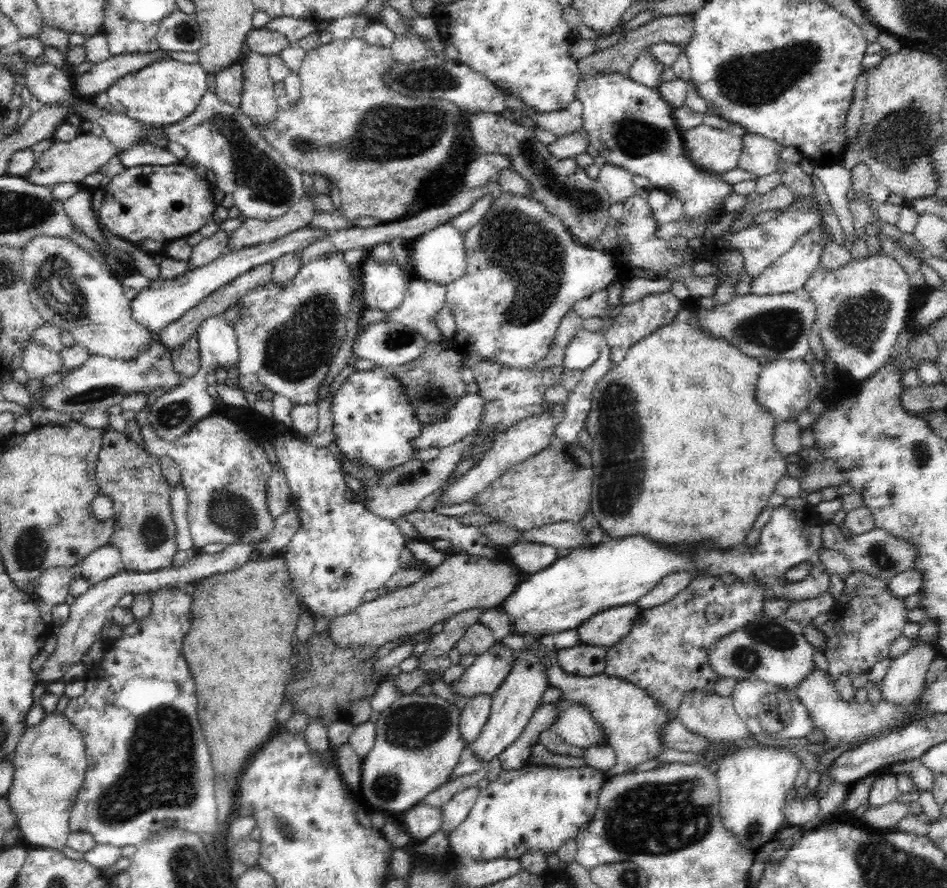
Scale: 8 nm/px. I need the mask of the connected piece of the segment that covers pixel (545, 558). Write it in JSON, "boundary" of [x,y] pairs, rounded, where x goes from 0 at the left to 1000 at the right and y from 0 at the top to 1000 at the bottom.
{"boundary":[[[547,609],[535,618],[535,631],[558,648],[579,640],[589,628],[588,618],[578,613]]]}

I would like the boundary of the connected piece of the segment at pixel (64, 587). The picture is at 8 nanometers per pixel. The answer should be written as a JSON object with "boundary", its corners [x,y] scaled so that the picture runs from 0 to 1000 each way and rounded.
{"boundary":[[[59,637],[45,642],[40,650],[37,668],[49,681],[61,681],[74,675],[72,660],[76,653],[73,639]]]}

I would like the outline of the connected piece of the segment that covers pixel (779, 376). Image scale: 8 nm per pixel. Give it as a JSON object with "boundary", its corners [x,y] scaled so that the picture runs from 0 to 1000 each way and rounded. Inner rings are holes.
{"boundary":[[[815,405],[810,409],[803,419],[798,452],[815,466],[818,474],[830,475],[830,473],[838,474],[838,471],[849,463],[865,446],[868,428],[862,428],[856,417],[856,411],[849,405]]]}

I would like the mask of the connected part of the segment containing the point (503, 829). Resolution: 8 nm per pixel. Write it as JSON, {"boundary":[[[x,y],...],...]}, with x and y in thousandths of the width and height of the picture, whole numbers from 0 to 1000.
{"boundary":[[[554,860],[547,867],[531,867],[524,878],[506,890],[496,917],[472,944],[476,961],[489,973],[530,965],[548,967],[562,957],[570,957],[578,964],[587,962],[591,953],[607,947],[615,930],[625,925],[639,880],[638,868],[621,863],[589,865]]]}

